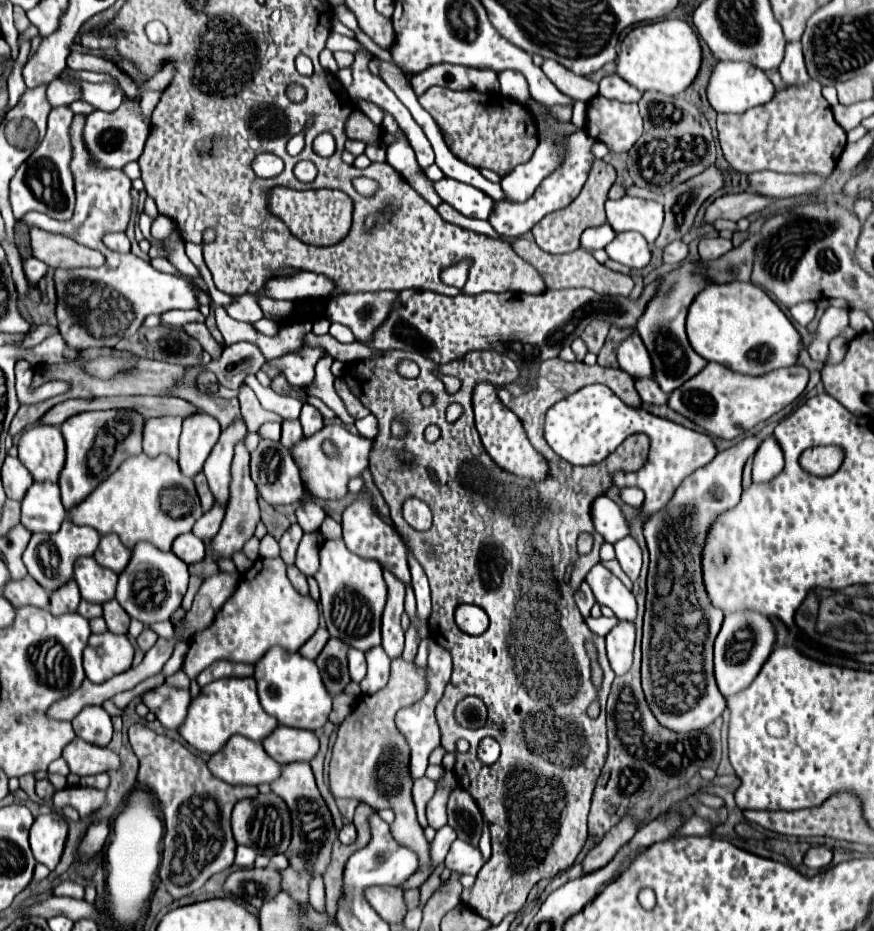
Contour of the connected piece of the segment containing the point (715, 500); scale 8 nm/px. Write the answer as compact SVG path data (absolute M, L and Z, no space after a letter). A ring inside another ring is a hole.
M756 436L744 438L742 442L738 442L736 446L720 452L714 456L712 462L708 462L706 466L702 466L700 470L694 470L684 482L682 486L678 486L676 494L672 496L672 502L668 502L668 506L664 506L664 510L660 510L660 514L652 514L652 518L648 518L646 526L644 526L644 538L650 550L650 570L648 570L648 594L646 594L646 614L644 614L644 638L642 638L642 688L646 694L646 700L654 712L654 716L658 718L658 722L674 732L692 732L692 730L700 730L706 728L708 724L712 724L726 708L726 700L720 694L718 686L716 686L716 678L714 678L714 664L712 664L712 646L714 646L714 638L720 632L722 626L722 610L712 606L706 590L704 590L704 580L702 580L702 548L708 536L708 530L712 528L712 522L716 522L716 518L724 512L724 510L732 510L732 506L736 506L740 502L740 494L742 494L742 466L744 462L756 452L756 448L760 446L760 440Z

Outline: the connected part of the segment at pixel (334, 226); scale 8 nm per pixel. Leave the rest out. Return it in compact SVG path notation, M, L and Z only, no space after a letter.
M274 188L270 194L270 212L276 214L290 232L312 246L332 246L340 242L352 224L352 200L340 190L290 190Z

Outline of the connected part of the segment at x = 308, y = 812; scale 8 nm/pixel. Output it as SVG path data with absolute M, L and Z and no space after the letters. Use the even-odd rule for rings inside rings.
M294 762L294 764L282 766L280 778L276 778L276 782L270 782L270 788L288 804L290 814L292 814L292 844L286 852L290 866L296 870L316 870L322 874L330 862L332 842L338 838L338 832L332 824L328 806L316 788L310 764Z

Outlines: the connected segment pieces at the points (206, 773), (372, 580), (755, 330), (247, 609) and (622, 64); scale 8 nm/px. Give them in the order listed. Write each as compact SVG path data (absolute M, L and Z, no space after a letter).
M134 724L128 730L130 744L140 760L138 786L150 790L164 814L164 852L160 880L172 898L188 896L202 884L232 866L236 842L230 830L230 814L238 800L258 794L256 786L230 786L212 776L206 762L186 750L180 742L158 736L148 726Z
M328 540L320 548L320 570L314 578L320 586L320 602L330 636L362 652L380 646L380 616L386 604L386 582L380 564L352 554L342 540Z
M752 282L708 284L688 310L686 332L692 348L702 358L750 376L762 376L796 364L802 346L802 336L786 314Z
M258 558L254 566L246 574L242 574L236 592L220 608L214 622L192 636L194 640L190 642L182 670L188 674L188 678L196 678L216 660L254 664L272 646L282 646L290 652L298 652L298 648L316 632L316 628L316 602L310 596L300 596L294 590L286 576L286 564L282 562L282 558Z
M660 20L636 26L620 44L616 74L636 86L640 92L658 90L666 96L676 96L686 90L700 70L702 50L698 36L684 20Z

